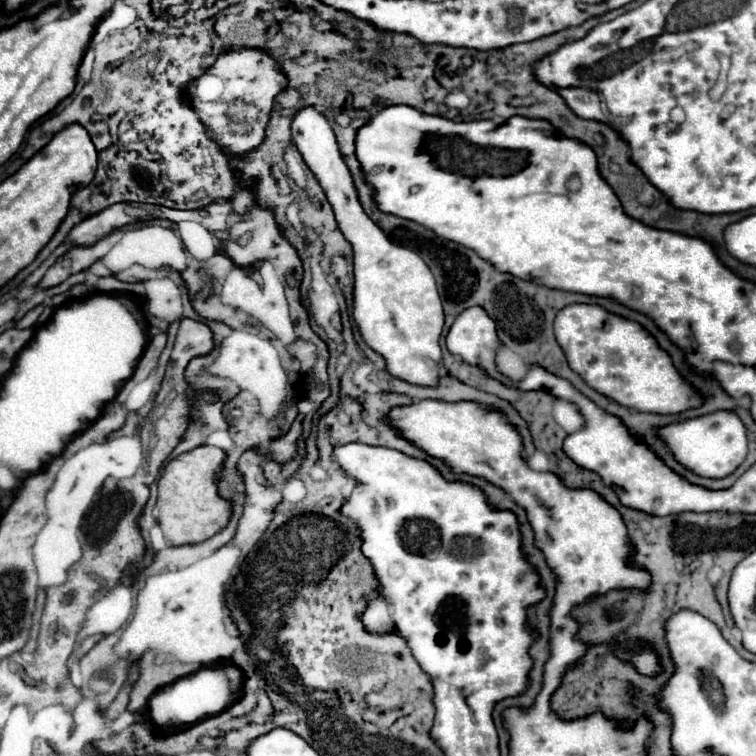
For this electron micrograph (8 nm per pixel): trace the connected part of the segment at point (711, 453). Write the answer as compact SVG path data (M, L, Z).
M714 412L698 418L688 418L658 428L660 440L668 446L676 462L704 478L726 478L732 474L748 454L746 428L732 412Z

